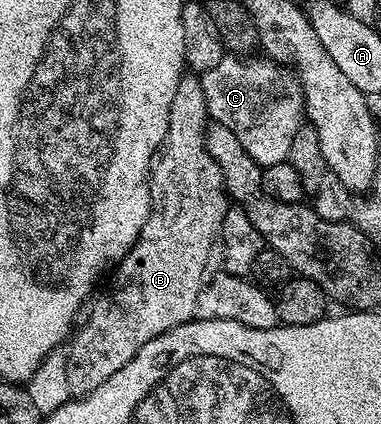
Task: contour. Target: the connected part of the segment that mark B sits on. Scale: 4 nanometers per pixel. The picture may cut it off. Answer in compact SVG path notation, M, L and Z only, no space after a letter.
M182 75L179 87L175 87L175 95L171 98L171 115L167 123L165 143L149 174L147 223L143 223L143 231L131 251L127 251L125 258L112 270L108 278L109 290L96 294L91 317L79 326L68 342L67 380L74 398L86 397L88 393L95 391L95 387L107 383L107 379L111 379L115 371L127 367L127 363L135 359L143 343L194 320L199 291L204 287L210 272L209 260L212 257L214 260L215 250L219 245L223 215L231 207L219 163L215 163L215 159L211 159L211 155L207 155L205 150L205 127L209 120L209 108L200 76Z

